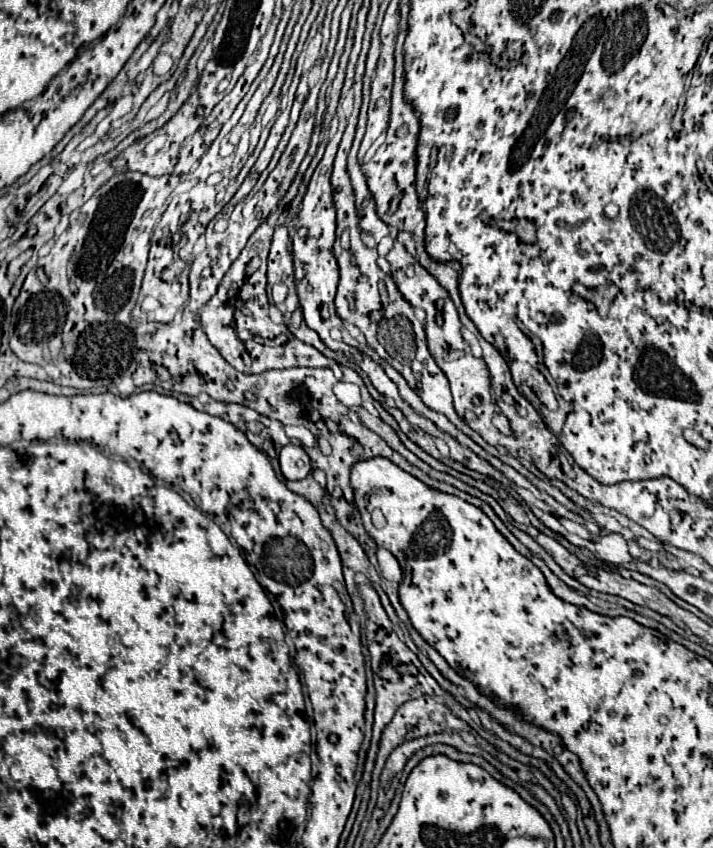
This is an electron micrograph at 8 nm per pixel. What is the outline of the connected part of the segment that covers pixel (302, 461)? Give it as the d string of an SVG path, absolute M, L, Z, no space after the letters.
M285 445L279 453L279 465L283 477L289 481L305 479L309 473L309 457L299 445Z

